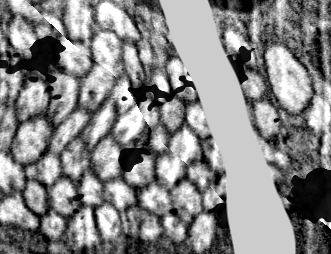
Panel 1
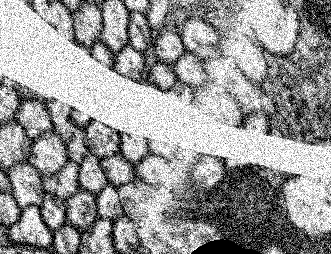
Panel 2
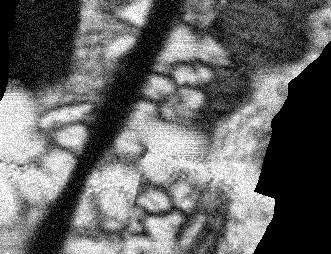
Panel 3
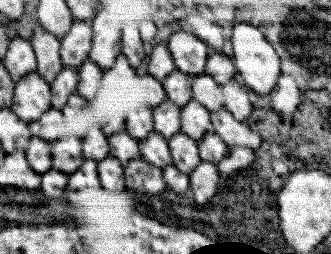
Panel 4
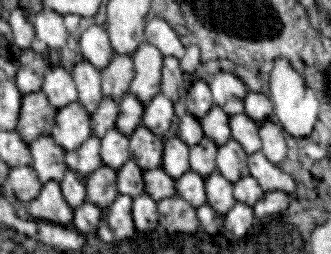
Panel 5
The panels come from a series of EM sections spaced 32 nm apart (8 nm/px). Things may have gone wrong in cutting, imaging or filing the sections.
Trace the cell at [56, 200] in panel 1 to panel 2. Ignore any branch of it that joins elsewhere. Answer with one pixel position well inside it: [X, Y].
[81, 208]

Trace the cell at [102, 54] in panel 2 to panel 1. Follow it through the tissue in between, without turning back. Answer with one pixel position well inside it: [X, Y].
[101, 123]

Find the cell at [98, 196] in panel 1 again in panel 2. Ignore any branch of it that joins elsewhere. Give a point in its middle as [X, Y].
[109, 200]

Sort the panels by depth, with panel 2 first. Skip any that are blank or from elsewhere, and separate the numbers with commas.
2, 5, 3, 4, 1

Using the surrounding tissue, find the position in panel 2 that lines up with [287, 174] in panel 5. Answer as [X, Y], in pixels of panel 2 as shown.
[268, 98]

